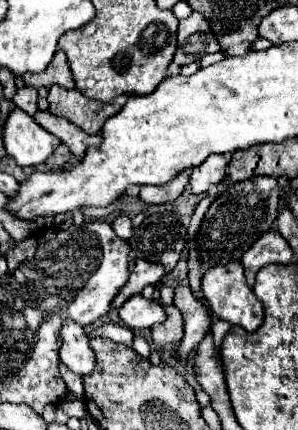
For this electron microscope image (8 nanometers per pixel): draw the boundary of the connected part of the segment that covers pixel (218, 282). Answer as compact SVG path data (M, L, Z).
M232 261L232 265L210 267L202 277L202 293L210 305L210 311L218 319L228 321L230 325L244 327L246 331L256 331L264 323L264 307L258 301L258 297L254 295L254 291L246 285L244 269L238 261Z

